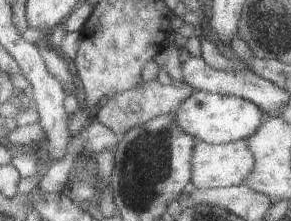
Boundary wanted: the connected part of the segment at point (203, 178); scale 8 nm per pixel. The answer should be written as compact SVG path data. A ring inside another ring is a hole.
M200 140L192 162L192 183L209 189L243 183L255 167L255 156L245 140L220 144Z

